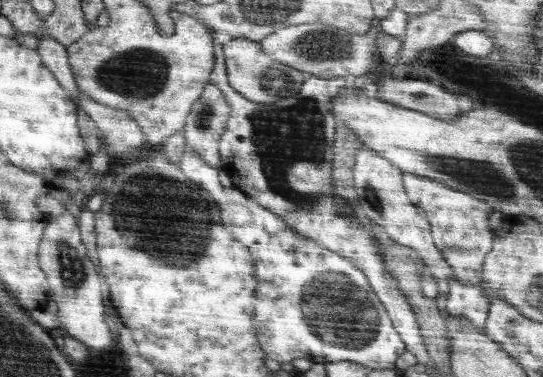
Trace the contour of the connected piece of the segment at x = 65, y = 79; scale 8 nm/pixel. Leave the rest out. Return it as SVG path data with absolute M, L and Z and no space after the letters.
M48 34L41 37L38 50L43 55L46 66L55 72L56 79L59 80L67 94L71 96L71 100L77 105L79 86L75 82L67 47L58 43L52 34Z

